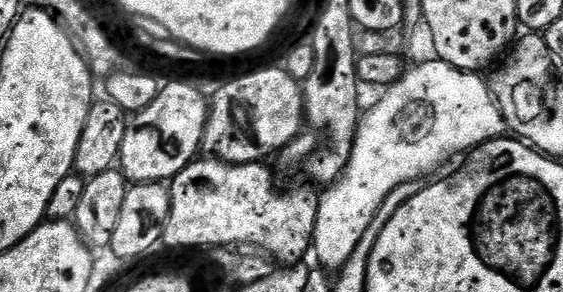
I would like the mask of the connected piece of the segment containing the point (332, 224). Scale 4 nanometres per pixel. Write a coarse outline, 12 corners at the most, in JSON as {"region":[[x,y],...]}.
{"region":[[413,64],[319,194],[339,271],[402,183],[509,132],[489,82]]}

